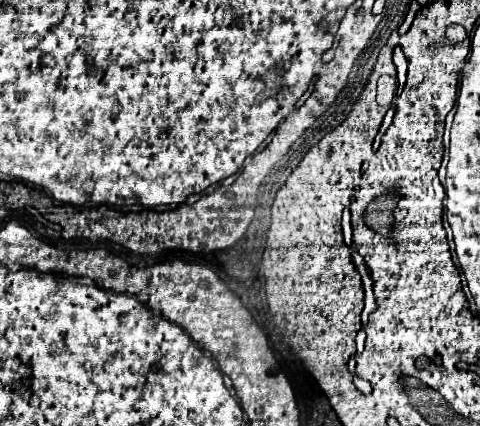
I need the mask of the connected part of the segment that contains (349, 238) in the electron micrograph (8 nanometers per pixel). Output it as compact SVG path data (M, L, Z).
M343 212L342 219L341 219L341 227L342 227L344 242L346 243L346 245L352 246L353 236L352 236L351 213L350 212Z

